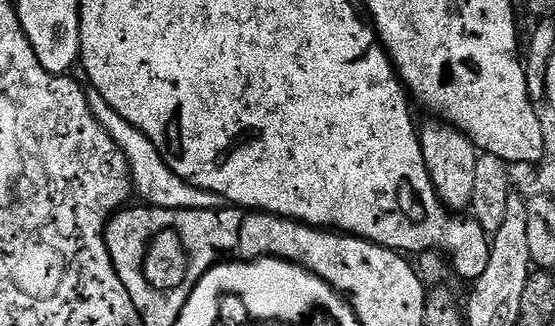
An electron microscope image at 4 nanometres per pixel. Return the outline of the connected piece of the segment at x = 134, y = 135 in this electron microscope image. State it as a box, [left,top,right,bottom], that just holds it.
[89,92,227,211]

